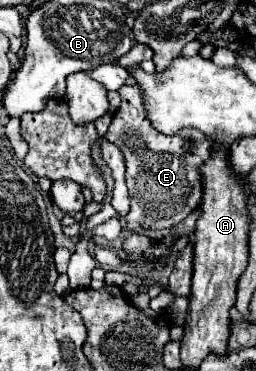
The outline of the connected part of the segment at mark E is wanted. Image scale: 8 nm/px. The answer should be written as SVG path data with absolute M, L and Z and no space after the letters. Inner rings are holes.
M122 86L122 104L116 110L108 132L102 140L116 144L126 160L126 182L130 192L130 212L120 216L124 230L152 228L162 230L180 224L202 200L202 176L200 168L204 160L210 160L212 140L195 128L186 127L174 136L162 136L146 116L146 106L142 104L142 90L136 86ZM192 140L196 144L194 154L186 154L184 142Z

